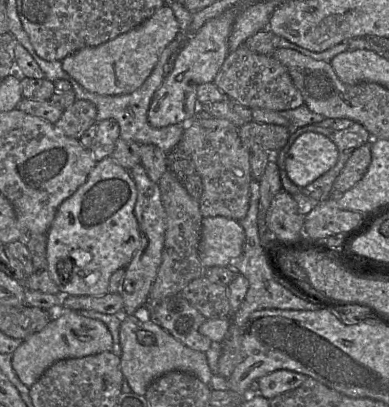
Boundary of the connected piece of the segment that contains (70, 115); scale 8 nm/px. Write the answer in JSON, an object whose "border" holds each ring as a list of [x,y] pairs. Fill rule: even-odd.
{"border":[[[76,100],[64,109],[55,126],[66,136],[79,139],[90,127],[97,123],[97,108],[86,100]]]}

